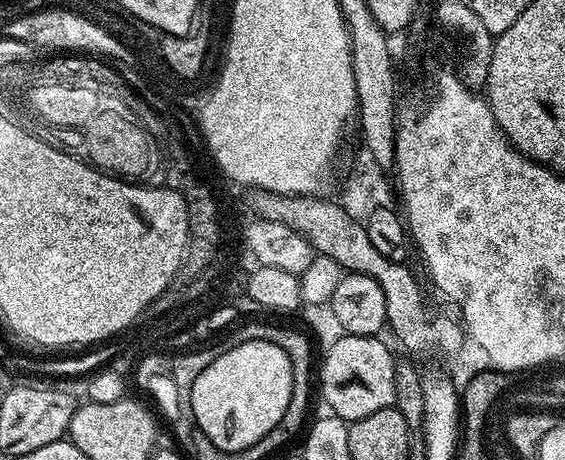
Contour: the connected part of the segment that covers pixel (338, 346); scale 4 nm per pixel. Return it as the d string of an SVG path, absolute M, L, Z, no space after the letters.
M343 333L340 338L327 343L328 351L324 354L324 363L318 366L318 394L324 397L331 413L337 418L343 418L351 424L370 416L374 412L382 412L386 408L396 405L394 392L394 372L397 361L392 358L388 346L380 336L354 336Z

